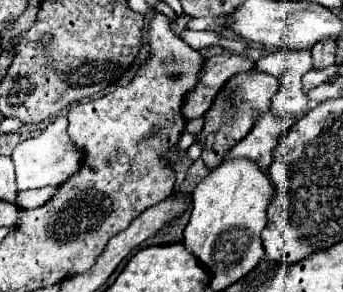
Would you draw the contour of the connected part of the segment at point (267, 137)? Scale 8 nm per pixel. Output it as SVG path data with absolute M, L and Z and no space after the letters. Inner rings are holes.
M270 111L254 125L254 129L242 139L236 147L228 151L224 161L230 159L250 159L262 171L266 171L272 163L272 151L278 145L278 139L290 129L294 119L276 119Z

